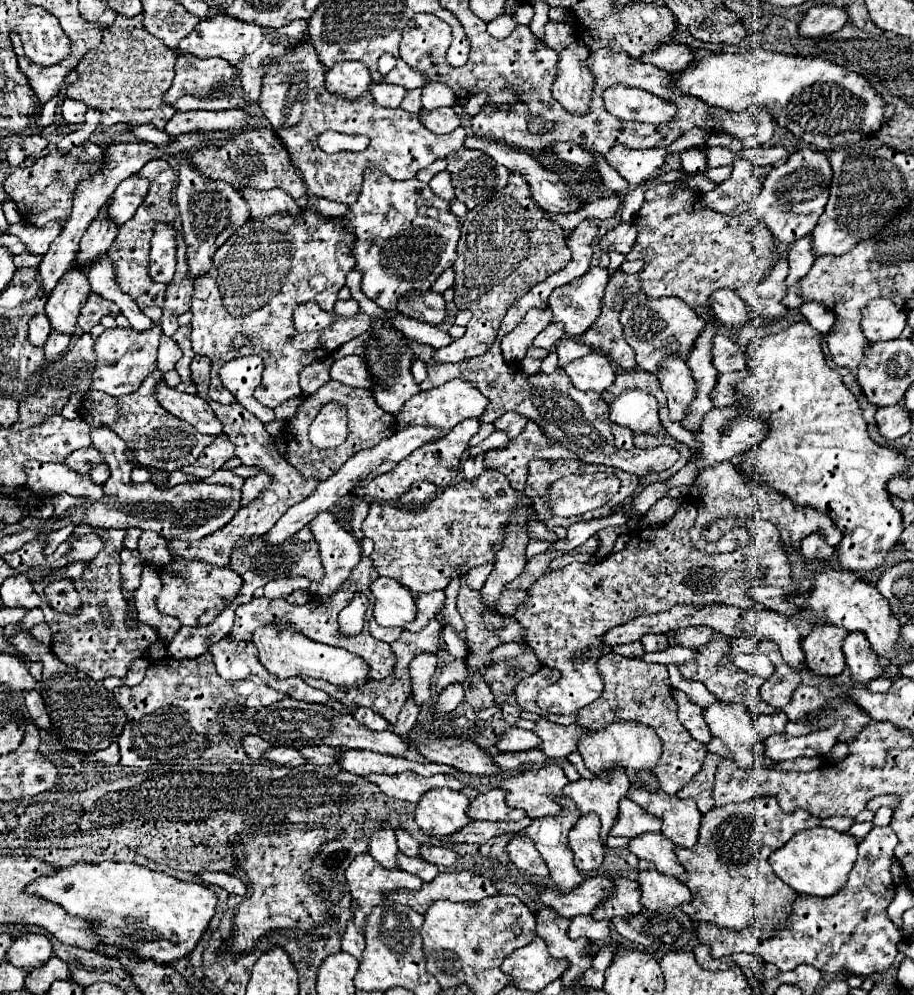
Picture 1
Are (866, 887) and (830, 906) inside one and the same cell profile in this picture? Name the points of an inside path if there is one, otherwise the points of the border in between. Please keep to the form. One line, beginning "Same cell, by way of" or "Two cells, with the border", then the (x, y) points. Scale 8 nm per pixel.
Same cell, by way of (842, 911)

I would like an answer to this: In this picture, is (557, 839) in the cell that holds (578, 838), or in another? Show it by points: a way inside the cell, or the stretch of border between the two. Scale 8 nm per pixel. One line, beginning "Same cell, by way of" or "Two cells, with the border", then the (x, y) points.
Two cells, with the border (580, 815), (574, 829), (569, 831), (568, 842), (569, 847), (574, 853), (574, 864), (582, 872)

